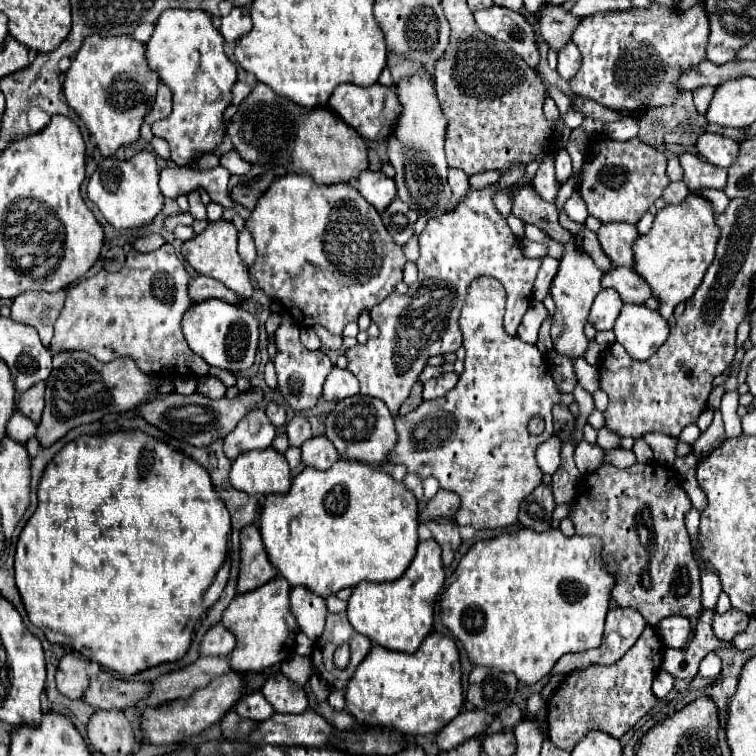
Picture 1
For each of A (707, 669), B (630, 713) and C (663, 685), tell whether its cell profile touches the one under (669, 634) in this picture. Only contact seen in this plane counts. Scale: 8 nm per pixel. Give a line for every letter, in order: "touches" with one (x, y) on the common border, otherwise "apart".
A: apart
B: touches (659, 637)
C: apart

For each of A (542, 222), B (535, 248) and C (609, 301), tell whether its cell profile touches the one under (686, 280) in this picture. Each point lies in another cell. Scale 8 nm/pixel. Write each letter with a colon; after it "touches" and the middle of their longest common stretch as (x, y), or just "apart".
A: apart
B: apart
C: apart

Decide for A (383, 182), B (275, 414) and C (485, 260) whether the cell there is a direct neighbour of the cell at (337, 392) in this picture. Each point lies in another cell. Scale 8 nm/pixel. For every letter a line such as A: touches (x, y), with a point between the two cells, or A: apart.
A: apart
B: apart
C: touches (356, 378)

